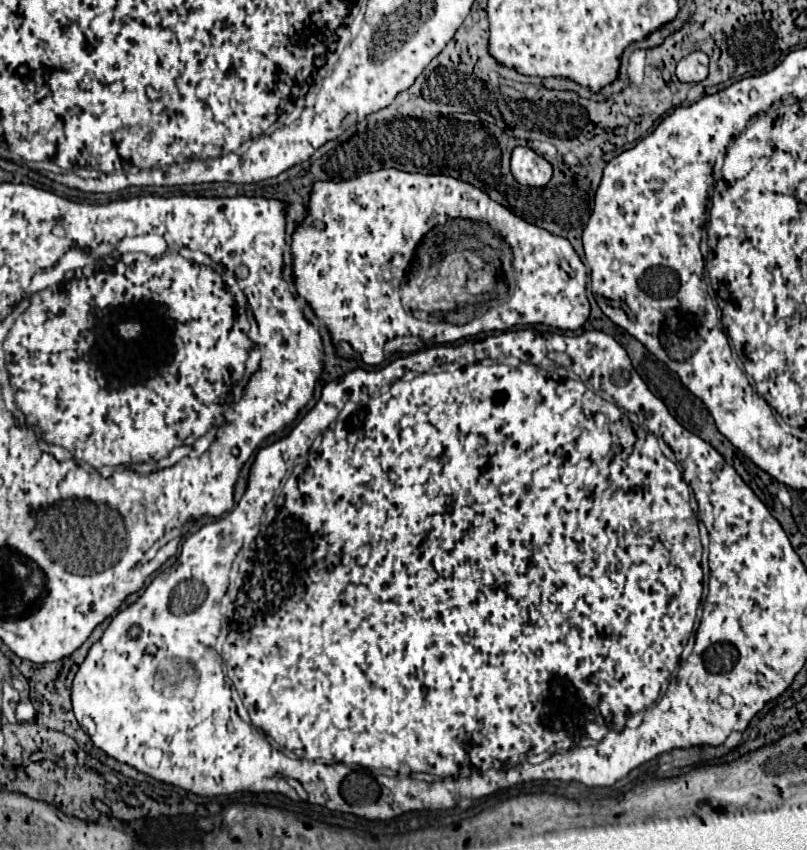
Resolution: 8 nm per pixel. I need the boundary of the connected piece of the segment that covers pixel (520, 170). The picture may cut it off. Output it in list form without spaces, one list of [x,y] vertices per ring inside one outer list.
[[[522,146],[512,152],[510,168],[516,182],[532,188],[542,188],[552,178],[552,166],[542,156]]]

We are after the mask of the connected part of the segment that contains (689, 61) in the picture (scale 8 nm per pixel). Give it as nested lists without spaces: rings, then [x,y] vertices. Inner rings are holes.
[[[692,52],[690,56],[682,58],[676,66],[676,76],[680,82],[696,84],[706,80],[708,76],[708,56],[704,52]]]

